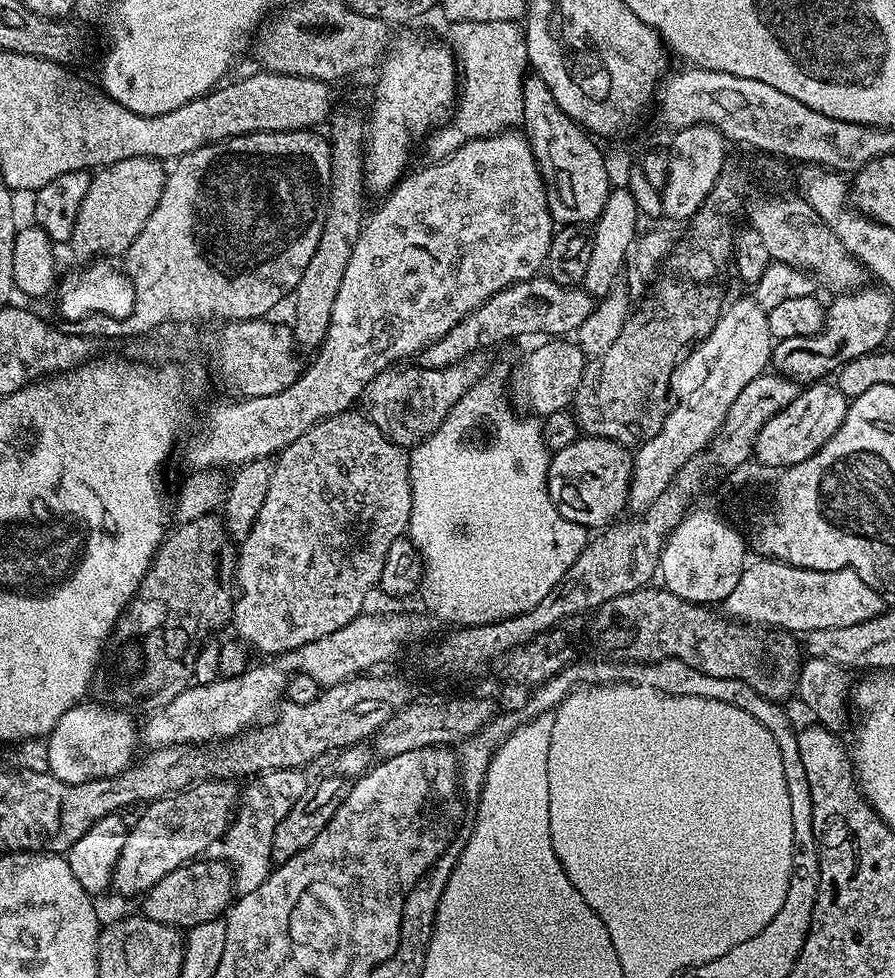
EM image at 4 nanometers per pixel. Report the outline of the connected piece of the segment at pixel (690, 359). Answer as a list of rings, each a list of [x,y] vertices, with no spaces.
[[[771,262],[756,286],[760,297],[744,296],[733,304],[731,301],[721,311],[710,335],[681,359],[672,375],[670,389],[671,395],[675,399],[677,396],[680,401],[669,407],[662,430],[643,441],[632,458],[632,484],[628,488],[627,507],[633,508],[633,513],[642,513],[652,505],[654,498],[670,486],[678,470],[708,447],[730,406],[734,406],[734,398],[738,398],[738,394],[742,394],[742,389],[754,382],[754,378],[764,375],[771,360],[773,363],[774,337],[768,314],[776,302],[813,295],[817,291],[815,288],[818,284],[811,273],[790,264]]]

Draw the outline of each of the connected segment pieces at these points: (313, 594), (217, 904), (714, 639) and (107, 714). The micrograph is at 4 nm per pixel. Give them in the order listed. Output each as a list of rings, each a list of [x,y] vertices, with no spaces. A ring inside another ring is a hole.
[[[356,411],[339,412],[333,416],[327,416],[324,420],[319,420],[314,427],[306,430],[306,434],[302,434],[302,438],[294,438],[294,442],[290,442],[290,446],[286,446],[278,453],[272,467],[270,490],[266,490],[266,502],[262,502],[262,510],[258,510],[258,518],[254,522],[250,534],[246,539],[239,541],[234,577],[238,595],[232,601],[230,624],[231,627],[236,627],[237,634],[241,636],[239,639],[249,649],[252,647],[254,651],[261,652],[261,657],[271,658],[279,656],[282,652],[292,652],[326,634],[334,634],[334,630],[342,630],[342,626],[346,626],[354,617],[361,615],[365,611],[364,599],[371,594],[372,588],[374,592],[380,583],[382,566],[386,566],[386,553],[389,552],[390,545],[399,536],[407,533],[410,522],[410,506],[413,504],[408,452],[399,444],[394,443],[375,424],[371,416],[363,411],[360,411],[361,413]]]
[[[200,858],[191,864],[166,874],[152,889],[142,897],[142,914],[154,922],[187,930],[202,922],[221,919],[234,900],[232,869],[223,859],[208,860]]]
[[[645,586],[630,594],[610,598],[601,608],[591,613],[592,644],[602,655],[612,655],[616,660],[633,660],[636,666],[656,664],[659,660],[673,659],[686,662],[699,672],[710,674],[714,678],[730,678],[746,682],[758,694],[767,700],[784,702],[796,690],[796,679],[800,677],[802,663],[802,644],[793,633],[778,628],[762,628],[759,624],[741,624],[707,604],[695,604],[663,586]]]
[[[81,702],[75,704],[54,726],[54,730],[48,733],[48,771],[54,778],[58,778],[67,784],[78,782],[90,782],[98,778],[119,776],[129,767],[128,762],[136,752],[136,740],[138,744],[138,724],[132,721],[133,713],[123,708],[113,708],[99,702]]]

